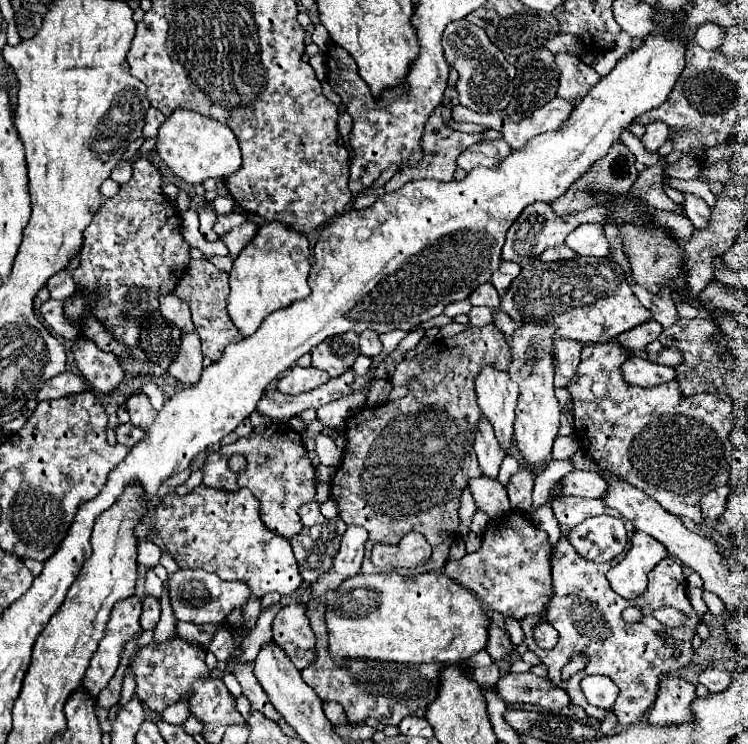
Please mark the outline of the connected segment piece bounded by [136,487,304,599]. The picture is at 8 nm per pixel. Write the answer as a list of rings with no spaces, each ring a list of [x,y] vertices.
[[[196,487],[184,497],[178,497],[170,489],[160,505],[148,509],[148,515],[136,527],[138,539],[148,539],[152,527],[162,537],[178,567],[204,569],[216,573],[222,581],[244,581],[258,599],[272,591],[290,597],[304,581],[290,541],[266,529],[258,517],[258,501],[248,489],[228,495],[212,487]]]

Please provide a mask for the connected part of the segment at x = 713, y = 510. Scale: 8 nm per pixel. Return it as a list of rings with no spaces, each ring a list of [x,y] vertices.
[[[722,485],[722,487],[716,487],[714,491],[710,491],[708,495],[704,495],[700,499],[700,507],[702,507],[702,515],[710,521],[716,521],[722,513],[724,513],[724,507],[726,507],[726,499],[730,495],[730,487],[728,485]]]

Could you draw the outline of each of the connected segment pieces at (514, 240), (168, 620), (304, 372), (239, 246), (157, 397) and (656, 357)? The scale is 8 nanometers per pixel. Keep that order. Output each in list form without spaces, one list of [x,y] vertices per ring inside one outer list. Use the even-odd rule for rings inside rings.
[[[536,201],[532,205],[528,205],[520,217],[512,223],[508,235],[506,235],[506,243],[502,249],[502,259],[508,261],[516,261],[520,265],[532,263],[542,251],[546,251],[548,247],[556,247],[562,245],[564,239],[582,223],[604,223],[606,217],[606,209],[604,205],[598,207],[590,207],[586,211],[572,211],[570,215],[556,215],[556,211],[552,209],[552,203],[544,203],[544,201]]]
[[[160,603],[162,605],[162,617],[154,629],[154,643],[164,643],[168,639],[174,637],[174,625],[176,625],[176,617],[172,613],[170,603]]]
[[[294,365],[278,379],[278,391],[284,395],[300,395],[308,393],[328,381],[328,375],[324,375],[320,369],[314,367],[300,367]]]
[[[246,221],[246,223],[234,227],[234,229],[230,231],[230,235],[226,235],[226,237],[222,239],[222,241],[226,243],[226,247],[230,249],[230,257],[232,257],[232,259],[236,259],[236,257],[240,255],[240,251],[254,239],[256,231],[258,231],[258,225],[252,223],[252,221]]]
[[[146,383],[144,387],[142,387],[142,391],[148,395],[148,399],[150,399],[150,403],[160,411],[162,409],[162,405],[164,405],[164,397],[162,397],[162,393],[160,393],[160,389],[154,385],[154,383]]]
[[[664,347],[660,353],[650,353],[648,359],[654,361],[654,363],[664,363],[664,365],[670,365],[670,367],[678,367],[682,363],[682,353],[676,347]]]

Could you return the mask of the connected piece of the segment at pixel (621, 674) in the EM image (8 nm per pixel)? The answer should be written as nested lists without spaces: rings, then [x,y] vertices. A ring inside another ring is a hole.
[[[558,497],[558,499],[556,499],[556,501],[554,501],[554,503],[552,503],[552,511],[554,511],[554,517],[556,517],[556,519],[558,519],[558,523],[560,523],[560,529],[562,529],[562,535],[564,535],[564,537],[562,537],[562,539],[560,539],[560,543],[558,543],[558,545],[556,545],[556,549],[554,549],[554,553],[552,553],[552,585],[554,585],[554,595],[552,595],[552,603],[548,603],[548,611],[546,611],[546,615],[544,615],[544,617],[546,617],[546,621],[548,621],[548,623],[550,623],[550,625],[552,625],[552,627],[554,627],[554,629],[556,629],[556,631],[558,631],[558,643],[556,643],[556,647],[554,647],[554,649],[542,649],[542,647],[538,647],[538,645],[536,645],[536,641],[534,641],[534,637],[532,637],[532,631],[534,631],[534,627],[536,627],[536,625],[540,625],[540,623],[542,623],[542,619],[538,619],[538,617],[528,617],[528,619],[524,619],[524,623],[522,623],[522,629],[524,629],[524,635],[526,635],[526,639],[524,639],[524,643],[526,643],[526,645],[528,645],[528,649],[530,649],[530,651],[534,651],[534,653],[536,653],[536,655],[538,655],[538,657],[540,657],[540,659],[542,659],[542,663],[544,663],[544,665],[546,665],[546,669],[548,669],[548,675],[550,675],[550,679],[552,679],[552,683],[556,683],[556,685],[558,685],[558,687],[562,687],[562,689],[564,689],[564,691],[568,691],[568,695],[570,695],[570,701],[572,701],[572,703],[574,703],[574,705],[580,705],[580,707],[584,707],[584,711],[586,711],[586,715],[588,715],[588,717],[590,717],[590,719],[596,719],[596,721],[604,721],[604,717],[606,717],[606,709],[600,709],[600,707],[594,707],[594,705],[588,705],[588,701],[586,701],[586,697],[584,697],[584,693],[582,693],[582,689],[580,689],[580,681],[582,681],[582,679],[584,679],[584,677],[586,677],[586,675],[606,675],[606,677],[610,677],[610,679],[612,679],[612,681],[614,681],[614,683],[616,683],[616,685],[618,685],[618,689],[620,689],[620,695],[618,695],[618,699],[616,699],[616,703],[614,703],[614,707],[612,707],[612,711],[614,711],[614,715],[616,715],[616,719],[618,719],[618,723],[620,723],[620,725],[632,725],[632,723],[638,723],[638,721],[640,721],[640,719],[642,719],[642,717],[644,717],[644,715],[646,715],[646,711],[648,711],[648,709],[650,709],[650,707],[652,707],[652,705],[654,705],[654,699],[656,699],[656,691],[658,691],[658,681],[660,681],[660,677],[664,677],[664,675],[670,675],[670,673],[676,673],[676,671],[678,671],[678,669],[680,669],[680,667],[684,667],[684,665],[686,665],[686,663],[688,663],[688,661],[690,661],[690,657],[692,657],[692,653],[694,653],[694,649],[692,649],[692,643],[690,643],[690,641],[692,641],[692,637],[694,637],[694,633],[696,633],[696,625],[698,625],[698,623],[700,623],[700,615],[698,615],[698,613],[696,613],[696,611],[694,611],[694,609],[692,609],[692,605],[690,605],[690,601],[688,601],[688,595],[686,595],[686,579],[684,579],[684,575],[682,575],[682,567],[680,567],[680,563],[678,563],[678,571],[676,571],[676,577],[650,577],[650,583],[648,583],[648,591],[646,591],[646,595],[644,595],[644,597],[640,597],[640,599],[634,599],[634,601],[626,601],[626,599],[620,599],[620,595],[616,595],[616,593],[614,593],[614,591],[612,591],[612,589],[610,589],[610,587],[608,587],[608,581],[606,581],[606,577],[604,577],[604,575],[606,575],[606,571],[608,571],[608,569],[610,569],[610,567],[612,567],[612,565],[610,565],[610,563],[598,563],[598,565],[596,565],[596,563],[584,563],[584,559],[580,559],[580,557],[578,557],[578,555],[576,555],[576,551],[572,551],[572,545],[570,545],[570,543],[568,543],[568,539],[566,539],[566,533],[568,533],[568,531],[570,531],[570,529],[572,529],[572,527],[574,527],[574,525],[578,525],[578,523],[582,523],[582,521],[584,521],[584,519],[588,519],[588,517],[596,517],[596,515],[612,515],[612,517],[620,517],[620,513],[618,513],[618,511],[616,511],[616,509],[610,509],[610,507],[606,507],[606,505],[604,505],[604,503],[602,503],[602,499],[598,499],[598,501],[596,501],[596,499],[580,499],[580,497]],[[626,607],[640,607],[640,609],[642,609],[642,615],[644,615],[644,617],[642,617],[642,619],[640,619],[640,621],[638,621],[638,623],[626,623],[626,621],[624,621],[624,619],[622,619],[622,611],[624,611],[624,609],[626,609]],[[658,607],[674,607],[674,609],[680,609],[680,611],[682,611],[682,613],[684,613],[684,615],[686,615],[686,617],[688,617],[688,621],[686,621],[686,623],[684,623],[684,625],[680,625],[680,627],[664,627],[664,625],[662,625],[662,623],[658,623],[658,621],[654,621],[654,619],[650,619],[650,617],[648,617],[648,615],[650,615],[650,613],[652,613],[652,611],[654,611],[654,609],[658,609]],[[658,629],[660,629],[660,631],[668,631],[668,633],[670,633],[670,635],[672,635],[672,637],[674,637],[674,641],[676,641],[676,645],[678,645],[678,649],[680,649],[680,655],[678,655],[678,657],[674,657],[674,655],[672,655],[672,649],[670,649],[670,647],[666,647],[666,645],[664,645],[664,641],[662,641],[662,639],[660,639],[660,637],[658,637],[658,635],[656,635],[656,633],[654,633],[654,631],[658,631]],[[574,655],[584,655],[584,657],[586,657],[586,659],[588,659],[588,663],[586,663],[586,667],[584,667],[584,669],[582,669],[582,671],[580,671],[580,673],[576,673],[576,675],[574,675],[574,677],[572,677],[572,679],[568,679],[568,681],[562,681],[562,679],[560,679],[560,673],[562,673],[562,667],[564,667],[564,665],[566,665],[566,663],[568,663],[568,661],[570,661],[570,659],[572,659],[572,657],[574,657]]]

